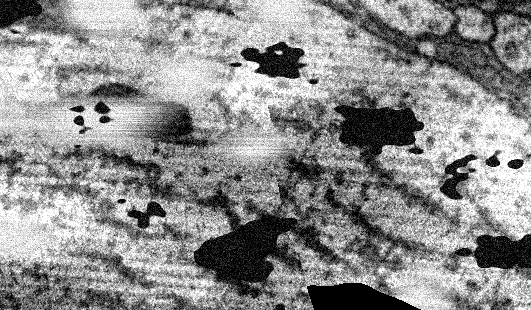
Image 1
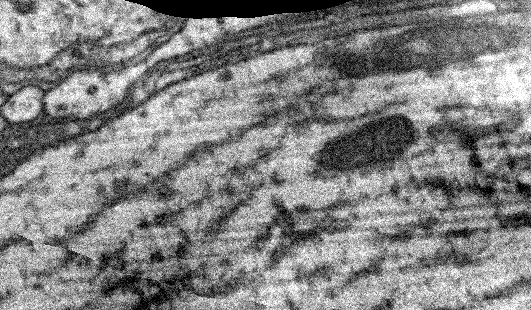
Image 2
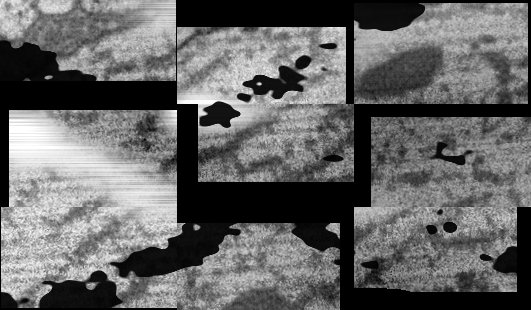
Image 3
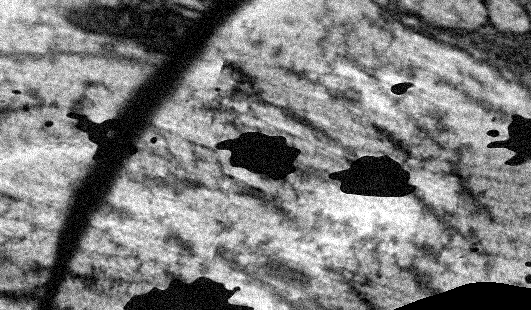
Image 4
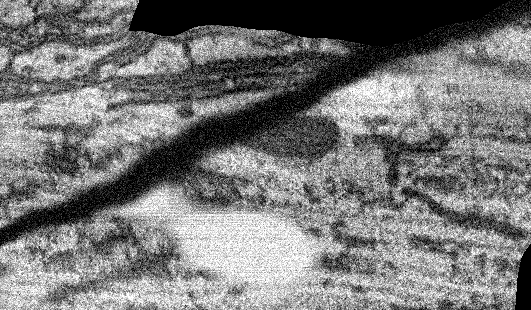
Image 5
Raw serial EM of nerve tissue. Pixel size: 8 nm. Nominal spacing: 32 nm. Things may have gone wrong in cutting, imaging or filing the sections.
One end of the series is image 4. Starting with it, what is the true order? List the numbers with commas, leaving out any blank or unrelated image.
4, 3, 5, 2, 1

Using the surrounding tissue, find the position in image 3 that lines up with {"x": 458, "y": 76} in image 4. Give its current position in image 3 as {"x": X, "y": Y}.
{"x": 111, "y": 59}

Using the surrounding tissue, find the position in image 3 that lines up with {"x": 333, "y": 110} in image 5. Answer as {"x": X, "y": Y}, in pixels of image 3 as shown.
{"x": 435, "y": 36}

